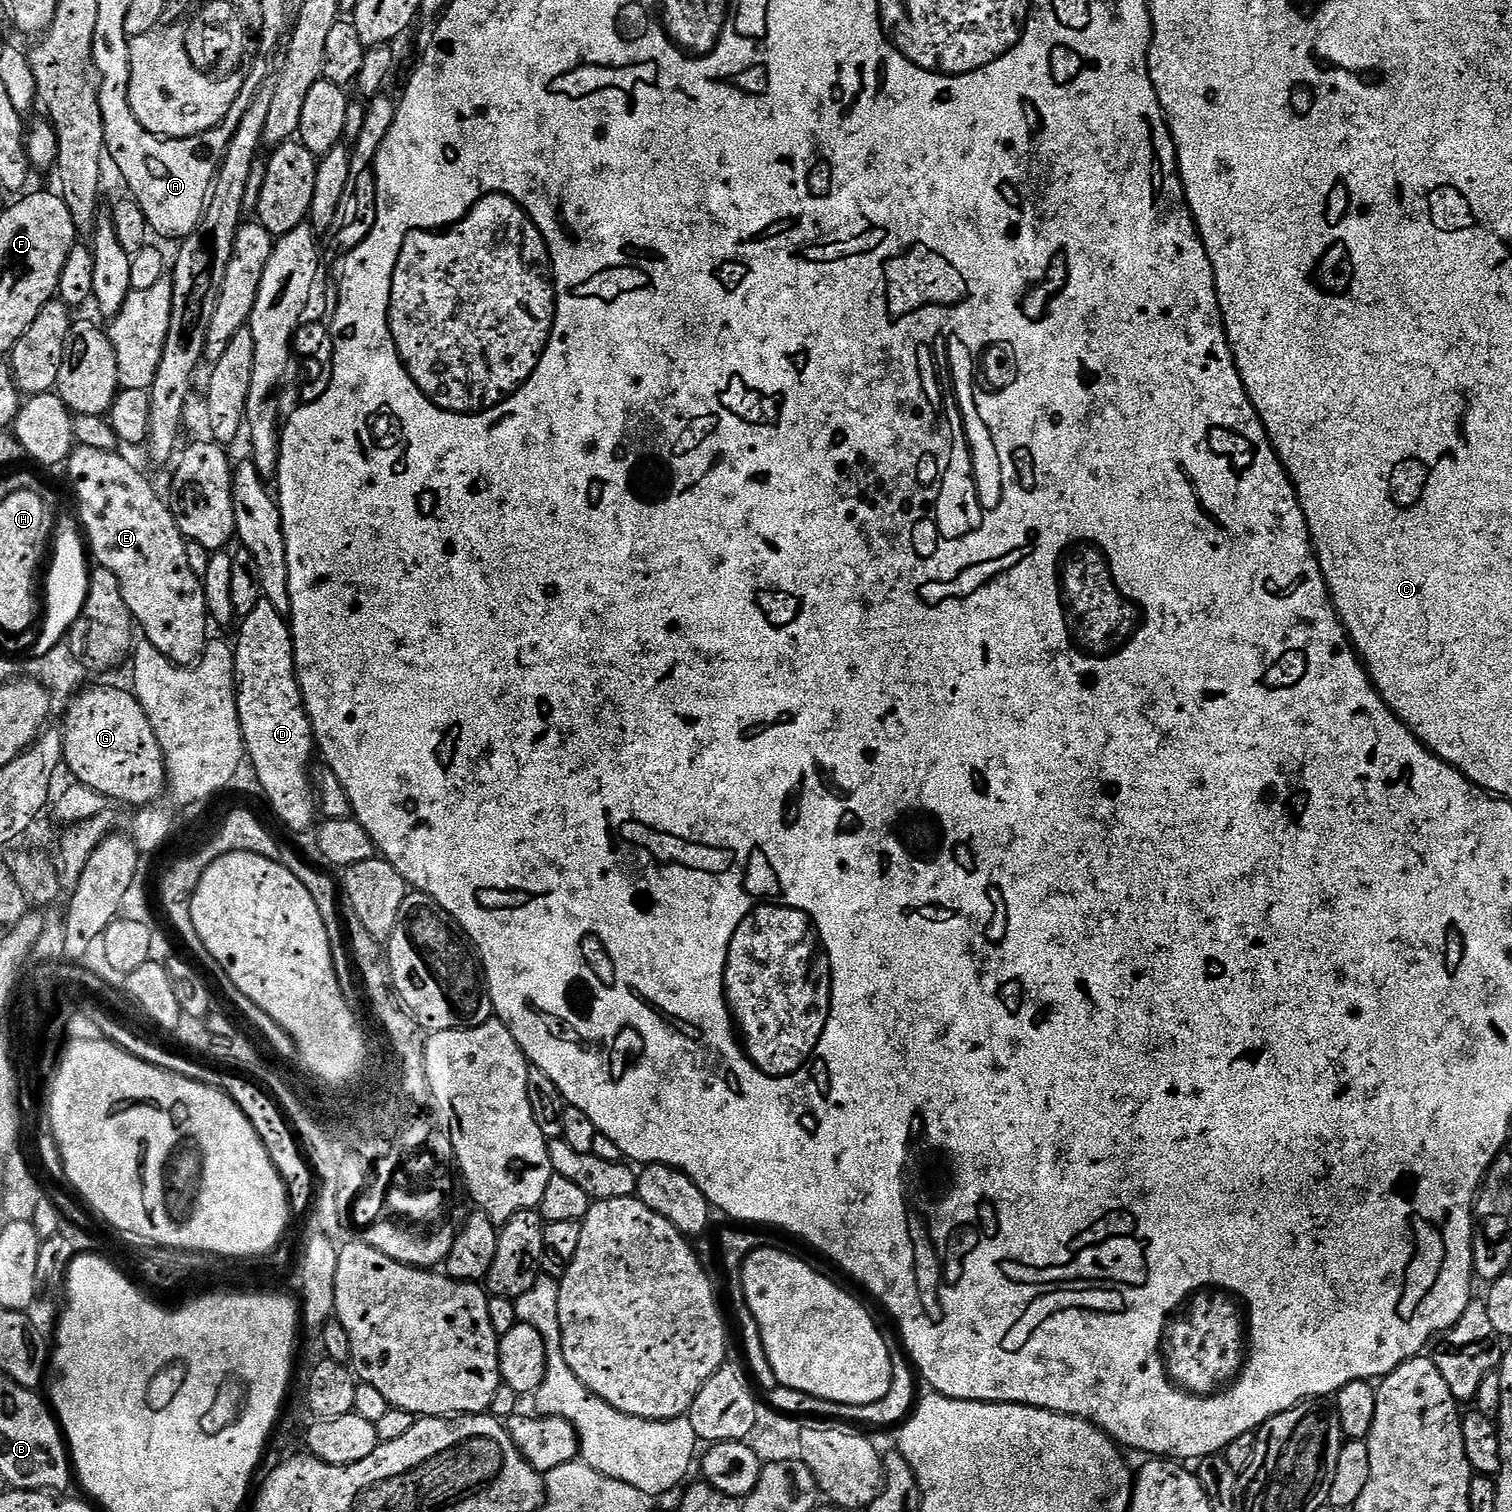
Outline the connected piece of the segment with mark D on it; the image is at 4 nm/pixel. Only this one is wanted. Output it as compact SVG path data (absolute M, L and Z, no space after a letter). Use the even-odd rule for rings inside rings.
M263 598L239 623L240 633L234 641L236 700L246 760L253 764L255 783L260 784L277 818L286 827L304 832L317 823L318 796L310 772L308 776L312 752L314 756L314 737L296 677L292 629L286 617Z

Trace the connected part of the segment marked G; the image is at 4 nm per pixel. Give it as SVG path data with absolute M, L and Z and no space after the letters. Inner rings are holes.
M85 687L79 694L72 696L67 705L68 713L64 716L62 727L64 730L64 763L70 766L77 776L79 783L90 786L90 790L98 790L98 794L107 796L109 801L116 802L121 800L124 804L134 804L132 806L143 806L152 804L159 800L165 793L165 769L164 752L159 746L158 738L155 737L154 730L151 728L151 722L147 720L143 707L131 691L123 692L120 688L88 688Z

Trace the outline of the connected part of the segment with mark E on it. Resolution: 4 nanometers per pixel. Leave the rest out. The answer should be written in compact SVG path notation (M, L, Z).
M81 446L73 447L71 456L66 461L66 469L68 468L68 480L72 484L76 484L76 500L80 503L80 514L78 513L79 523L82 525L83 535L86 537L87 547L90 549L90 556L99 567L110 570L110 574L114 574L114 578L118 578L118 586L122 598L126 602L126 606L130 610L133 621L142 631L143 639L148 640L166 656L176 664L193 665L203 655L204 648L207 647L210 639L207 634L207 622L210 617L208 607L206 606L206 598L204 597L204 581L192 569L192 560L188 557L189 545L186 543L184 535L178 530L178 526L174 522L174 514L168 507L167 499L156 493L156 488L147 480L145 473L130 466L126 462L126 458L119 451L110 451L90 449Z

